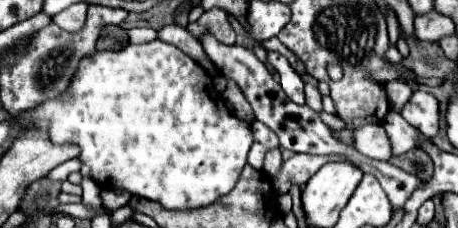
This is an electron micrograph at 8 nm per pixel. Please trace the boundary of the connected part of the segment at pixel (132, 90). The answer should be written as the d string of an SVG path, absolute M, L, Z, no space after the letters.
M159 39L151 41L151 43L145 43L145 45L127 45L121 51L97 51L93 57L85 57L79 63L79 73L73 79L73 83L69 85L69 89L65 93L61 93L57 99L41 103L41 107L37 107L37 111L29 111L29 115L25 115L25 119L19 119L19 127L25 129L33 119L49 119L49 137L51 137L53 143L57 143L57 145L75 143L75 145L81 147L81 155L79 155L83 159L81 173L91 177L95 183L99 183L101 189L113 187L113 183L115 183L117 189L125 189L125 191L129 191L135 197L157 201L157 203L161 203L167 209L207 207L213 201L217 201L221 195L227 195L235 187L235 183L237 183L237 179L239 179L239 175L241 175L241 171L245 167L247 153L249 153L249 149L253 145L251 125L241 121L239 117L235 117L233 111L229 111L225 107L225 101L223 101L221 93L215 91L215 85L213 85L213 79L209 77L209 73L205 69L201 69L181 49L177 49L175 45L163 43Z

